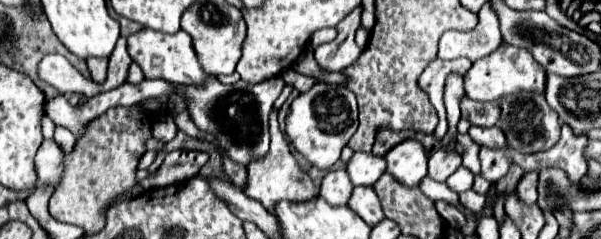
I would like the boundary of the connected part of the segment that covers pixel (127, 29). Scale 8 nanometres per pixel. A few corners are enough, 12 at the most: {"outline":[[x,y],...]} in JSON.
{"outline":[[114,17],[122,27],[122,37],[140,31],[140,23],[124,17]]}

